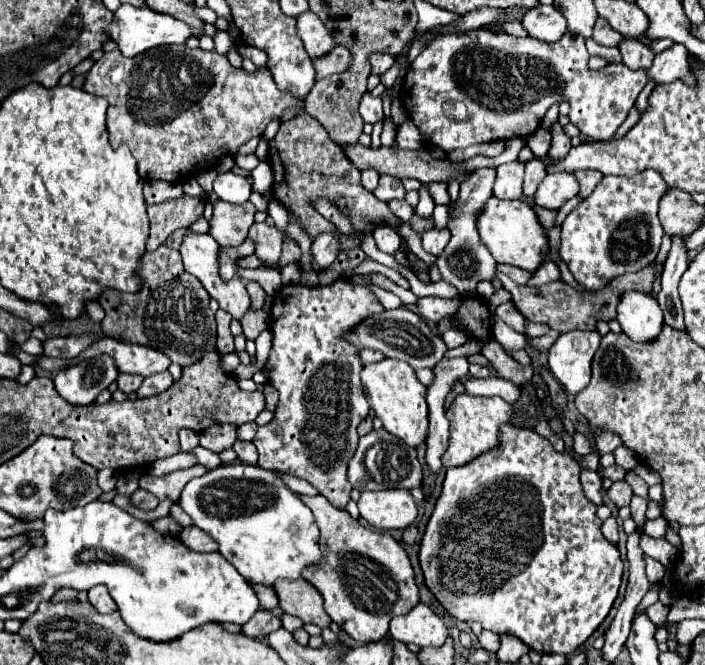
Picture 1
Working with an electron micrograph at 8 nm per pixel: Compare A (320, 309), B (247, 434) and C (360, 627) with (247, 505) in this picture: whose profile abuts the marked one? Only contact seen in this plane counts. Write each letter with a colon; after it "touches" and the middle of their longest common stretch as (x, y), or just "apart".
A: touches (269, 469)
B: apart
C: touches (318, 535)

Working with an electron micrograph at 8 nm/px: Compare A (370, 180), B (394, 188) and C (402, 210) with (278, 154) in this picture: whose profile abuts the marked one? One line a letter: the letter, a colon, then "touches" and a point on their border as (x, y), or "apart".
A: touches (362, 183)
B: touches (379, 198)
C: touches (392, 212)

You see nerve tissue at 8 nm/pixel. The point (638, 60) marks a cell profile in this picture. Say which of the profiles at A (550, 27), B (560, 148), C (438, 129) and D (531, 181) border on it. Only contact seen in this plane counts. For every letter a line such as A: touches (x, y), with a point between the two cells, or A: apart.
A: apart
B: apart
C: touches (631, 68)
D: apart

